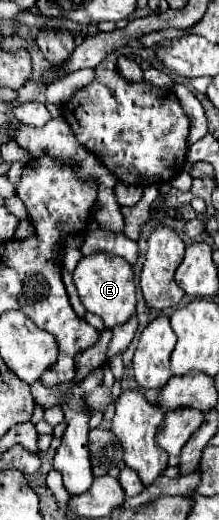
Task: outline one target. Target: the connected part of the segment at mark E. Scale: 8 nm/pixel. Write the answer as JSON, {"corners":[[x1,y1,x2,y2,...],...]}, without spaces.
{"corners":[[91,254,79,260,73,280,79,292,79,298,83,306,91,312,97,314,107,328,113,328,117,324,127,322,127,318,135,312,135,278,133,278,133,268,129,262,125,262,119,256,113,254]]}

